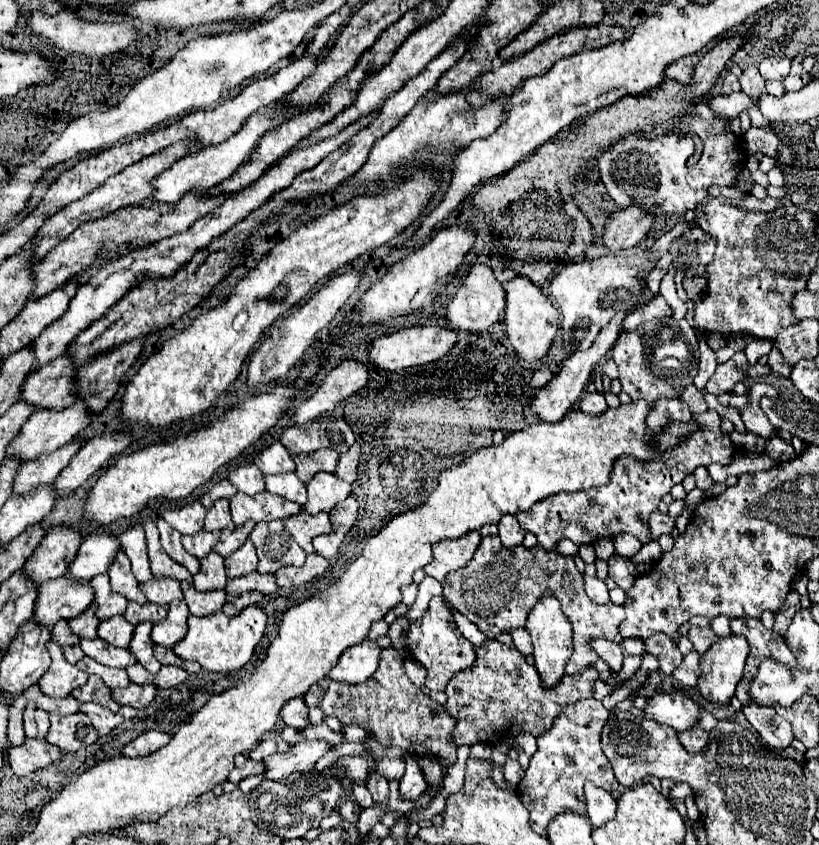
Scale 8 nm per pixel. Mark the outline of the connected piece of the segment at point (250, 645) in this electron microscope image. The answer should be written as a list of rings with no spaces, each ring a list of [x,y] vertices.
[[[247,606],[241,614],[233,618],[225,616],[223,612],[217,612],[205,618],[189,616],[189,632],[181,642],[173,646],[173,652],[181,660],[201,664],[201,668],[209,672],[221,672],[221,674],[233,672],[243,668],[251,660],[253,650],[265,632],[265,624],[267,624],[267,616],[257,606]]]

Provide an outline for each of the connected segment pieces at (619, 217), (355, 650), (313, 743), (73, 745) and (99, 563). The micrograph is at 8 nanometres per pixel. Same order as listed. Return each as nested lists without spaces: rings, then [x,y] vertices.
[[[629,206],[611,214],[605,222],[601,244],[609,250],[627,250],[637,246],[653,224],[653,216],[639,206]]]
[[[367,638],[361,644],[347,648],[339,656],[339,662],[329,670],[327,678],[337,682],[349,682],[349,684],[365,682],[377,670],[379,654],[381,654],[381,648],[377,646],[377,642]]]
[[[303,740],[301,744],[291,746],[283,754],[273,754],[263,760],[265,772],[263,778],[273,782],[285,780],[293,772],[309,772],[313,764],[329,750],[331,746],[323,740]]]
[[[81,712],[71,716],[51,716],[51,728],[45,736],[45,740],[53,746],[57,746],[63,754],[77,752],[81,748],[87,748],[97,740],[97,730],[89,724],[89,718]]]
[[[109,532],[91,534],[83,540],[77,558],[69,566],[69,572],[81,582],[89,582],[93,576],[105,574],[109,570],[119,550],[121,542],[117,536]]]

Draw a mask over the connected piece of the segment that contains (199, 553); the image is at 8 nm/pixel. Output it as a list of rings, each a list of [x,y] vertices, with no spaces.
[[[197,532],[193,536],[183,536],[183,546],[195,558],[205,558],[219,540],[219,532]]]

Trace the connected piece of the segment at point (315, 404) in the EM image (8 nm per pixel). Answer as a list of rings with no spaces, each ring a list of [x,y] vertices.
[[[357,358],[347,360],[341,366],[333,368],[331,374],[327,374],[323,384],[319,386],[319,390],[297,406],[293,422],[305,424],[333,410],[341,400],[349,398],[369,382],[369,372],[371,368]]]

